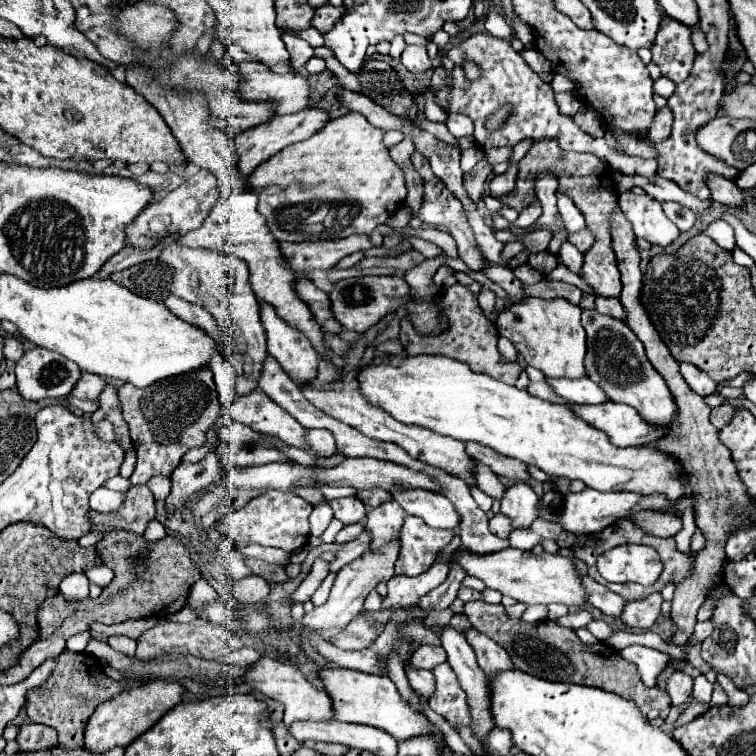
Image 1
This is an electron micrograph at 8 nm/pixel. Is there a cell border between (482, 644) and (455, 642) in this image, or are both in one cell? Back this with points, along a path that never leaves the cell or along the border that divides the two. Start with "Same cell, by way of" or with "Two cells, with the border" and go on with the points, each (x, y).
Two cells, with the border (464, 632), (468, 643), (470, 643), (476, 654), (478, 665), (487, 674)

